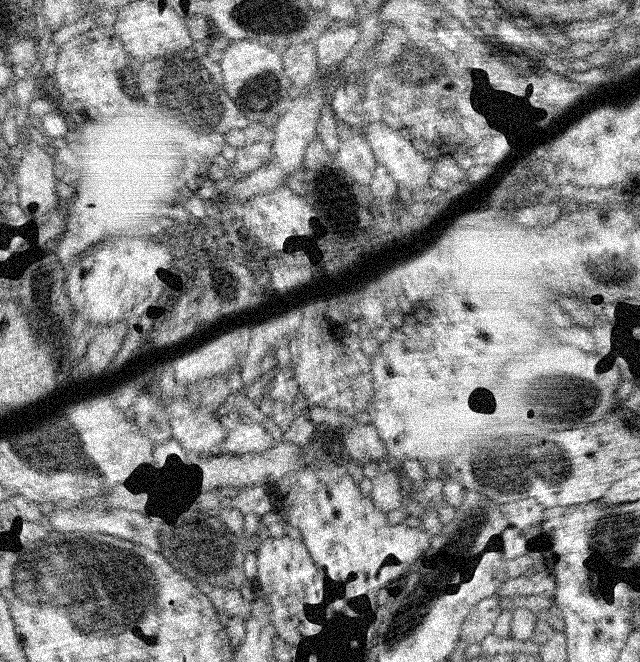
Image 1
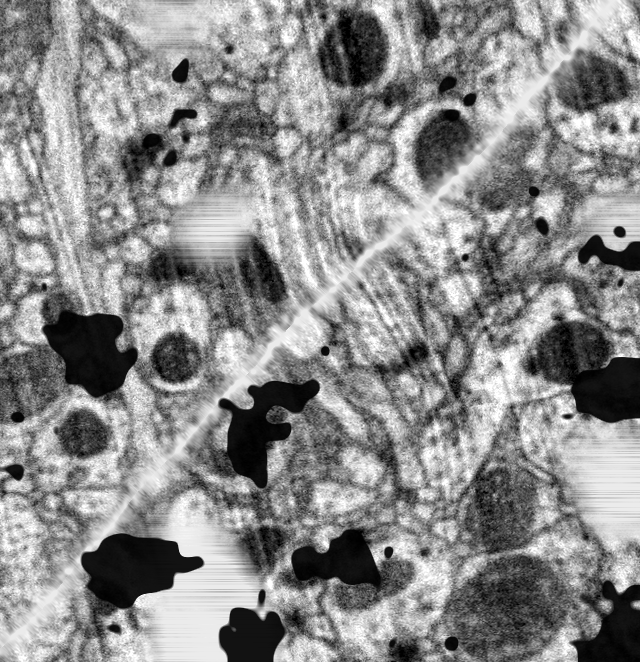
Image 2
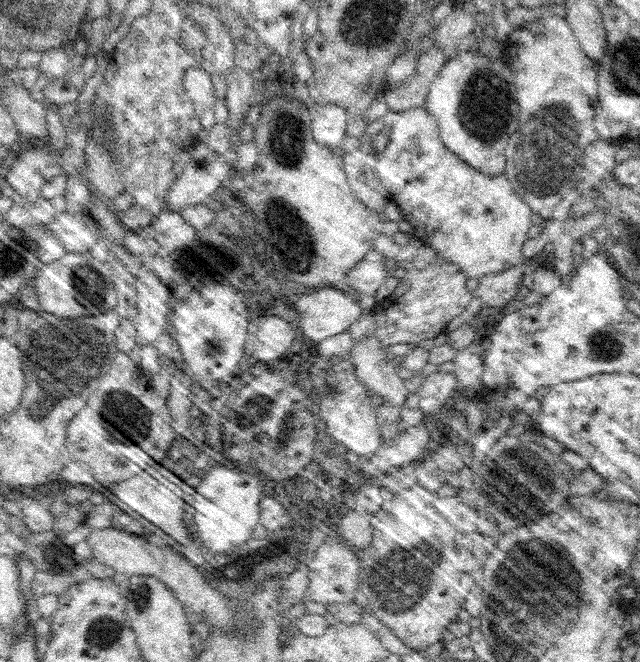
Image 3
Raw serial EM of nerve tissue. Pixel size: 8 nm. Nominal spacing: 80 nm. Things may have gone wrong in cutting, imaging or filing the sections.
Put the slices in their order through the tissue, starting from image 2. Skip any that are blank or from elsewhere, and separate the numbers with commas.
2, 3, 1

